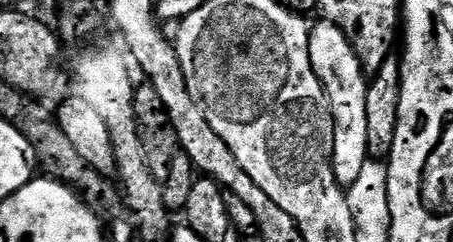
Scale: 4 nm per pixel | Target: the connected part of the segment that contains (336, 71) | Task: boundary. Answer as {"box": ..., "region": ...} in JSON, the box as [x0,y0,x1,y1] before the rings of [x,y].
{"box":[309,22,370,186],"region":[[[328,22],[314,23],[309,29],[309,53],[311,66],[319,78],[322,90],[331,102],[331,114],[335,118],[335,146],[333,169],[335,178],[343,186],[351,185],[359,178],[365,161],[370,159],[367,148],[367,90],[369,80],[352,42],[339,27]]]}

